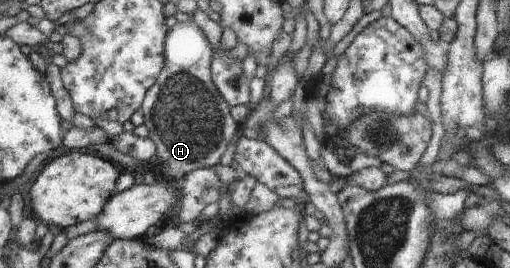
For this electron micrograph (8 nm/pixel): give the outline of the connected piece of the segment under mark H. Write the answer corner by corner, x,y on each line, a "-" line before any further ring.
176,23
164,42
165,62
155,84
146,92
139,111
144,116
148,138
156,146
162,176
177,187
194,170
219,164
239,124
229,113
230,106
211,78
212,48
203,31
194,23

